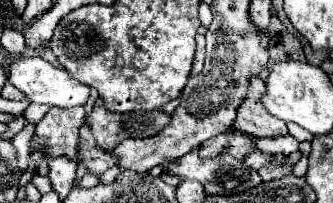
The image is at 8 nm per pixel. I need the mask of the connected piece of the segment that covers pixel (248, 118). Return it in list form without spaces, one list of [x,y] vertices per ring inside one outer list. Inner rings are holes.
[[[251,75],[249,93],[239,105],[237,117],[231,129],[251,133],[255,137],[277,137],[287,133],[285,123],[275,119],[271,113],[267,113],[267,109],[263,109],[263,103],[259,101],[259,97],[263,95],[263,89],[265,89],[263,79],[259,75]]]

